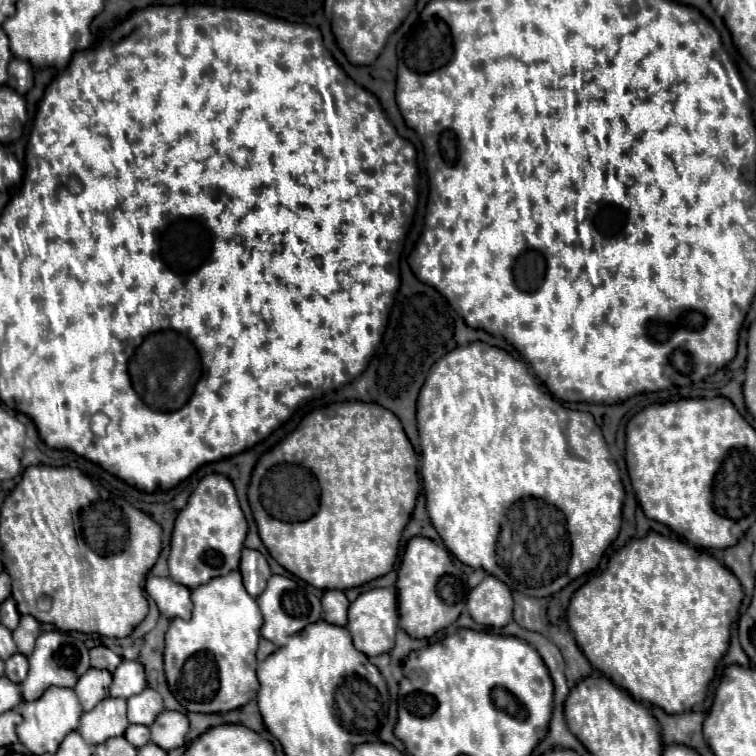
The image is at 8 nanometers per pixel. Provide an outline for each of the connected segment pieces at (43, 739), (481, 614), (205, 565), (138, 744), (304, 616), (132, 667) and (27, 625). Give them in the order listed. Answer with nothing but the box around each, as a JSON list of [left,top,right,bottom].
[[18,688,84,754],[468,576,512,628],[168,474,248,590],[124,724,150,748],[258,574,322,646],[110,660,146,700],[12,616,40,656]]

